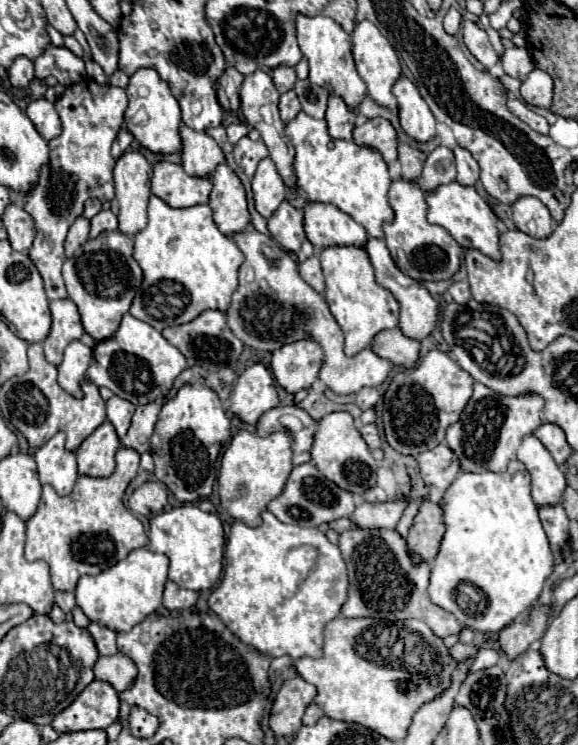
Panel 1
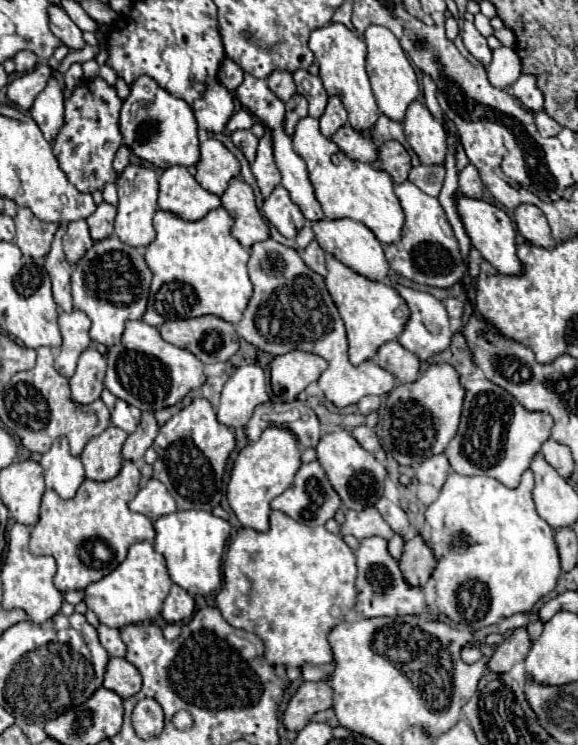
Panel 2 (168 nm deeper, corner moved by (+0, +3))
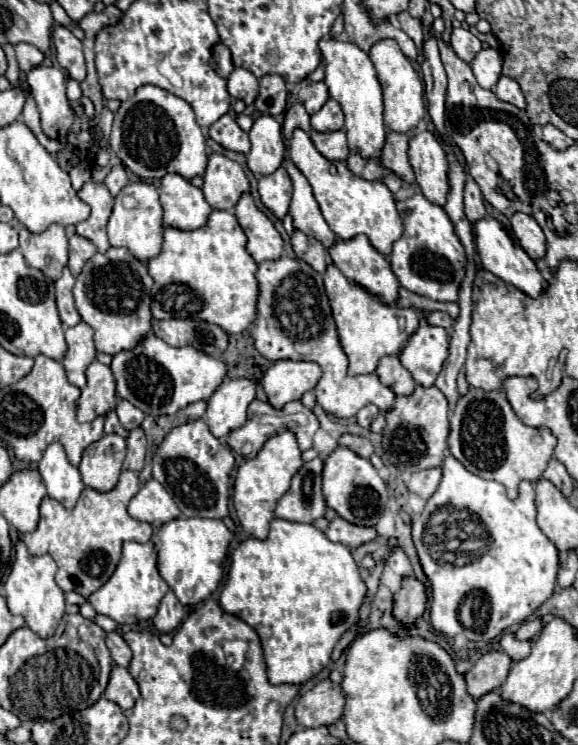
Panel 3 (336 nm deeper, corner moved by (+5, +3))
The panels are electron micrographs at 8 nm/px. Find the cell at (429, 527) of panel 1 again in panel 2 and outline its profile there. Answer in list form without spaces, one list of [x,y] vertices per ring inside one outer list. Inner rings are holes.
[[[415,534],[415,538],[409,538],[405,542],[399,566],[411,586],[423,586],[437,566],[437,558],[425,538],[421,534]]]

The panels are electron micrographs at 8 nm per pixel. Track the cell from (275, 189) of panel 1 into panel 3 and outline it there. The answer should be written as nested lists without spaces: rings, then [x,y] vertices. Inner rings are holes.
[[[258,116],[248,132],[250,152],[248,168],[254,174],[272,174],[284,160],[284,138],[282,126],[272,116]]]

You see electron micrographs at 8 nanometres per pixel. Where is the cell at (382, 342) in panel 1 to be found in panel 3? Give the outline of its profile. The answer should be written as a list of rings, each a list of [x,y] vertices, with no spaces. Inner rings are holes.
[[[384,356],[378,364],[376,376],[380,378],[380,382],[384,382],[384,386],[388,386],[396,396],[408,396],[412,394],[412,390],[416,388],[412,374],[408,374],[408,370],[400,364],[400,360],[396,356]]]

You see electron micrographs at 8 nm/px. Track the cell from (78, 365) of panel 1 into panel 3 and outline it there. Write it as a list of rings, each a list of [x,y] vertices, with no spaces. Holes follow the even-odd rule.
[[[94,360],[86,370],[86,378],[88,378],[88,384],[82,390],[82,396],[78,400],[80,422],[92,422],[92,418],[106,416],[110,410],[116,408],[116,402],[118,402],[116,380],[108,366]]]

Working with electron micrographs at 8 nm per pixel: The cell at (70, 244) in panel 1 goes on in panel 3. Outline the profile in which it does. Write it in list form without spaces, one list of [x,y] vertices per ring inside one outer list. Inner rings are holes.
[[[70,234],[70,262],[68,268],[72,272],[72,276],[78,276],[80,270],[84,268],[84,264],[96,254],[96,246],[92,242],[88,242],[86,238],[78,236],[78,234]]]

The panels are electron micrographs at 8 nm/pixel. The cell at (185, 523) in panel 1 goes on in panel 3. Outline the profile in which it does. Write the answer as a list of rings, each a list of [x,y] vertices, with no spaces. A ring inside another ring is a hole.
[[[176,518],[156,532],[160,576],[168,582],[180,604],[196,606],[220,586],[230,540],[232,532],[224,522],[210,518]]]

